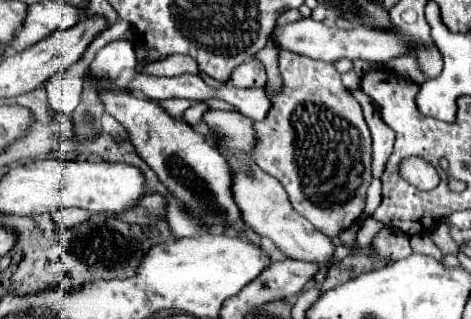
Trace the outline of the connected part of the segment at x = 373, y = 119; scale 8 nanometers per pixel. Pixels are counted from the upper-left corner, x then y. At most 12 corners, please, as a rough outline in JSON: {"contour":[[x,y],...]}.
{"contour":[[360,89],[362,105],[372,135],[372,177],[380,179],[392,153],[394,133],[380,121],[372,101]]}

